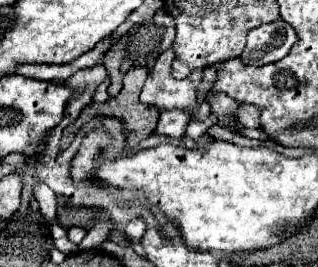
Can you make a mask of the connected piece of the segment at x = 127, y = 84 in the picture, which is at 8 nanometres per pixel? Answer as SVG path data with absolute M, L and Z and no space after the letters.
M145 66L131 68L131 72L127 72L123 78L123 90L115 98L109 98L103 104L93 104L93 114L111 114L125 122L129 148L137 146L143 138L149 138L155 132L159 120L159 108L139 100L139 92L147 74L149 70Z

